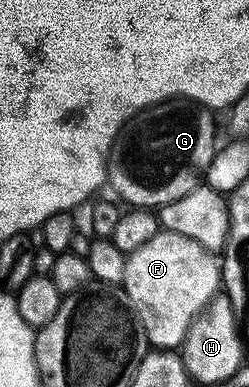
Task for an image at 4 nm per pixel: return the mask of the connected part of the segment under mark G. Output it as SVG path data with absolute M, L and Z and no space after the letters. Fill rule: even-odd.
M159 105L137 115L126 124L121 135L114 140L114 148L108 160L108 183L120 198L134 209L157 209L172 201L180 201L192 189L196 189L204 179L210 164L214 161L214 123L209 114L199 113L186 105Z

